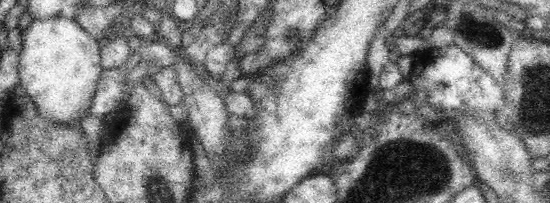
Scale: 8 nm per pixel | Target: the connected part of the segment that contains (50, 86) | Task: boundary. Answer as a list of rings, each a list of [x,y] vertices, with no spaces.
[[[74,19],[33,20],[22,36],[19,82],[47,122],[73,124],[89,113],[104,68],[100,44]]]

